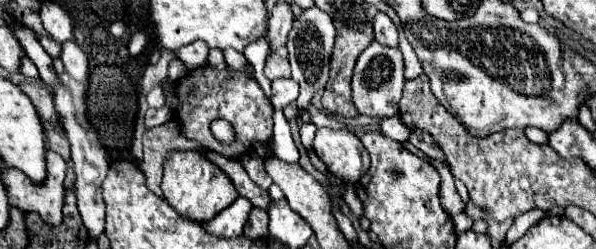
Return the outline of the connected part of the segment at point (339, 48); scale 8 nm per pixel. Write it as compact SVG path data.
M372 23L338 29L332 57L330 57L330 79L322 97L326 111L348 117L348 119L358 115L352 103L350 77L354 71L356 55L360 55L360 51L364 51L364 47L372 43L372 39L374 39Z

